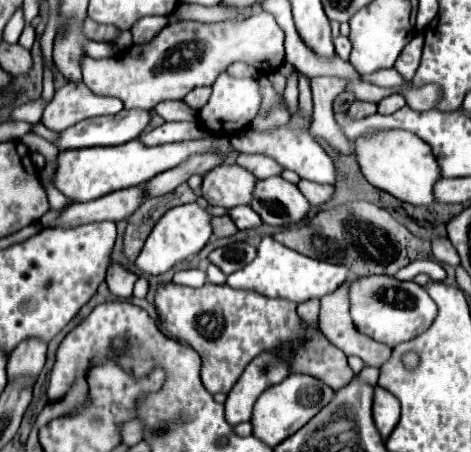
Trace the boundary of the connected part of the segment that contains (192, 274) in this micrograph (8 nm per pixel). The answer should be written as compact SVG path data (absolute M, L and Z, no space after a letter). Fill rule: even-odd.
M190 268L190 270L182 270L182 272L176 272L172 282L180 284L180 286L192 286L192 288L200 288L204 286L208 280L206 280L206 272L204 270L198 270L198 268Z

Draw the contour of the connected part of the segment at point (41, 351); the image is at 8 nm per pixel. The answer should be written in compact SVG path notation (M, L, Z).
M22 340L8 358L8 376L38 376L46 362L44 340Z

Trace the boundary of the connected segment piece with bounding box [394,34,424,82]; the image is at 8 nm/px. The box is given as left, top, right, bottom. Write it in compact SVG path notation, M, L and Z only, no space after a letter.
M420 34L414 36L394 64L394 68L406 82L412 82L412 76L416 74L416 68L420 64L420 56L422 56L422 46L424 46L424 38Z

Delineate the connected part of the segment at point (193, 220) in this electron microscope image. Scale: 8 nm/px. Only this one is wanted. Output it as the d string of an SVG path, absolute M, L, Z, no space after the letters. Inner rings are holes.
M195 202L171 208L162 216L156 224L156 228L152 230L152 234L148 236L140 256L136 258L136 266L146 274L164 274L178 260L188 258L192 254L198 254L206 246L210 236L212 236L210 216L204 214L204 208ZM176 232L186 232L186 234L176 234Z

